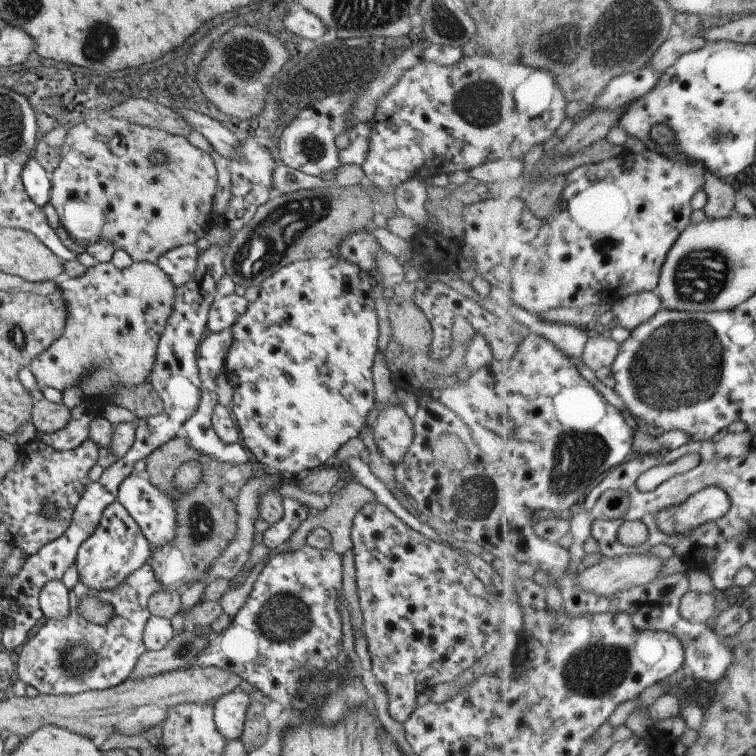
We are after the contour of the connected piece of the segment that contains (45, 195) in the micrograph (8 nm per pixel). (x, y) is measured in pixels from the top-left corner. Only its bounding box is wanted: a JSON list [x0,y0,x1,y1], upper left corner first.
[21,157,51,210]

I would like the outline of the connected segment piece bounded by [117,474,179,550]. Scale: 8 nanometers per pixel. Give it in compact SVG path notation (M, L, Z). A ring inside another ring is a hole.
M132 474L126 477L119 486L117 501L128 511L128 514L138 523L142 534L148 539L152 550L159 549L168 544L176 535L177 506L172 495L159 491L148 477Z

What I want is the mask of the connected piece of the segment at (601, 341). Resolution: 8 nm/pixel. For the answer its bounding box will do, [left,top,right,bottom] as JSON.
[584,333,621,372]

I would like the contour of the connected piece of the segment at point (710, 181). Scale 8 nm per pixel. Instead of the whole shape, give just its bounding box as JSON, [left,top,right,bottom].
[704,166,739,219]

